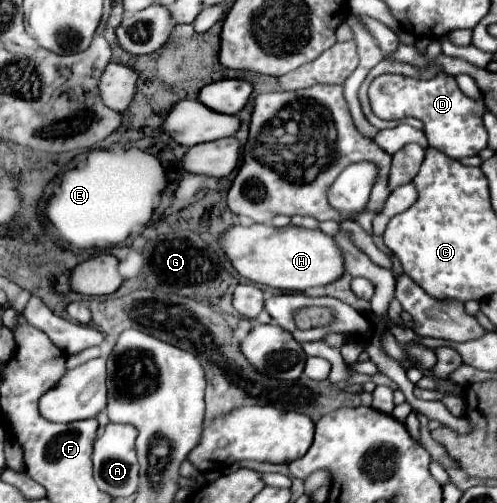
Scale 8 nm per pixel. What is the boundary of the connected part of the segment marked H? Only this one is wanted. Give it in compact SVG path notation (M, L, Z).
M255 223L249 227L235 225L219 235L219 247L225 251L233 269L257 285L295 285L295 287L275 287L285 291L305 291L307 287L327 285L343 275L341 249L335 245L333 237L319 229L305 229L297 225L273 227L265 223Z

